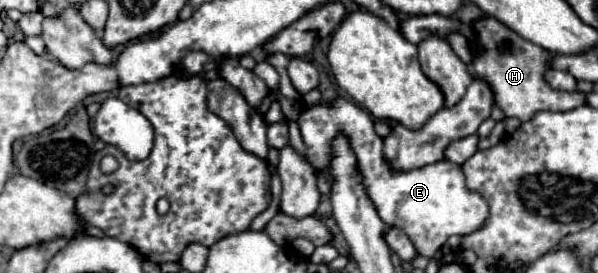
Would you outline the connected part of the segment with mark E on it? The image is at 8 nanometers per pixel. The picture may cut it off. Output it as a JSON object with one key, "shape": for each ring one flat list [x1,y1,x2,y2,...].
{"shape":[[335,97,329,103,303,107,299,111,297,123,301,129,303,143,307,147,307,159,317,171,331,167,331,143,337,135,343,135,349,141,349,147,357,159,355,167,363,179,367,197,377,209,377,215,387,227,403,229,415,243,419,255,435,257,451,235,473,233,485,223,489,215,487,203,479,193,469,191,465,187,465,177,459,165,439,161,411,171,393,169,383,155,383,139,373,131,369,111,355,105,353,101,345,97]]}

